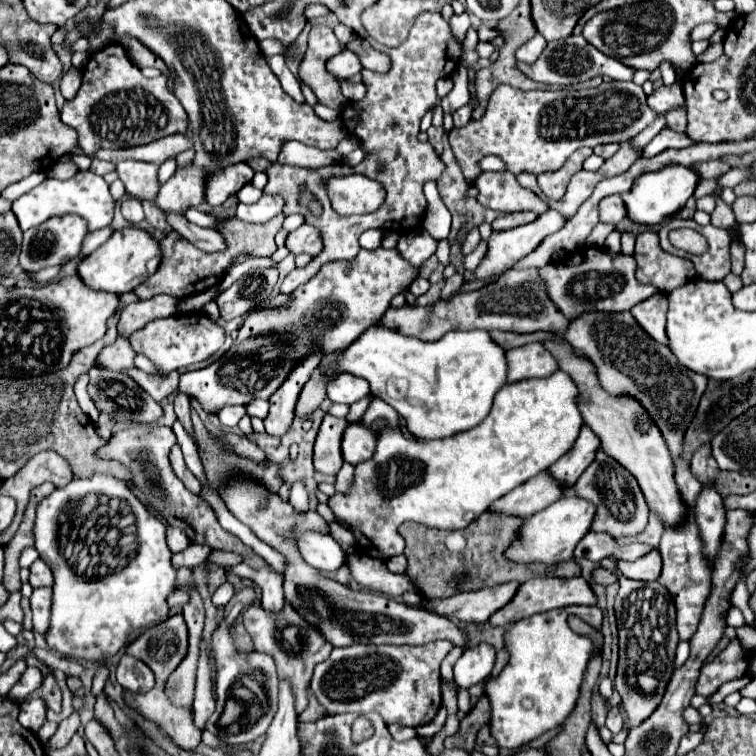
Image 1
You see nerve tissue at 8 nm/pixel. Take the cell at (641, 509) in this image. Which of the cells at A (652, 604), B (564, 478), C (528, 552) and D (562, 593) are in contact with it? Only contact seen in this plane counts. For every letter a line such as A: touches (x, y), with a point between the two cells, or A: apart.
A: apart
B: touches (586, 468)
C: touches (591, 502)
D: apart

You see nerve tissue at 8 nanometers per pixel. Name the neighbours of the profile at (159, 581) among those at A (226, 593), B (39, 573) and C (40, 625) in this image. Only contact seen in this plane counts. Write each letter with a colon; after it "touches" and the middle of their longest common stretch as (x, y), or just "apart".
A: apart
B: touches (49, 570)
C: touches (50, 610)

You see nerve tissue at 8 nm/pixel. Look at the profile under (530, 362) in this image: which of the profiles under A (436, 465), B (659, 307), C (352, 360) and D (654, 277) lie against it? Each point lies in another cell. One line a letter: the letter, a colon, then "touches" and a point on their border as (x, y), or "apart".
A: touches (530, 378)
B: apart
C: touches (506, 366)
D: apart

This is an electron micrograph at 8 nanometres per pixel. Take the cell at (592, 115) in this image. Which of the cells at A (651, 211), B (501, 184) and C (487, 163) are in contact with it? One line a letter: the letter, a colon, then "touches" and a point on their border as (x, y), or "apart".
A: apart
B: touches (511, 172)
C: touches (496, 157)

